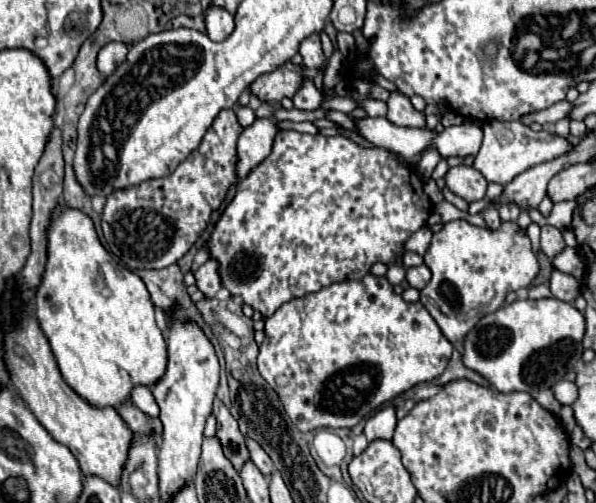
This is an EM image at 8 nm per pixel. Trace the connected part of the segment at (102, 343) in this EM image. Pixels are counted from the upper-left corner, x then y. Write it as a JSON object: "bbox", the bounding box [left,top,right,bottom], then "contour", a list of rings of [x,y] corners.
{"bbox":[34,206,166,406],"contour":[[[60,206],[60,210],[50,218],[50,224],[46,228],[46,238],[48,238],[48,258],[46,258],[46,270],[42,274],[42,282],[40,286],[36,288],[36,294],[34,294],[34,308],[36,308],[36,318],[40,322],[40,328],[42,332],[46,334],[50,346],[52,346],[52,352],[56,356],[56,360],[60,362],[60,372],[64,376],[64,380],[68,382],[68,386],[80,394],[84,400],[88,400],[90,404],[94,406],[118,406],[118,402],[124,402],[130,398],[130,390],[132,386],[136,384],[146,384],[146,386],[152,386],[160,376],[162,376],[162,370],[166,370],[166,340],[164,340],[164,334],[162,330],[156,326],[156,320],[154,320],[154,310],[152,310],[152,302],[150,302],[150,294],[144,286],[144,282],[128,268],[120,266],[106,250],[104,246],[100,244],[98,240],[98,234],[96,234],[96,228],[94,228],[94,222],[88,214],[84,214],[82,210],[74,210],[72,206]]]}

